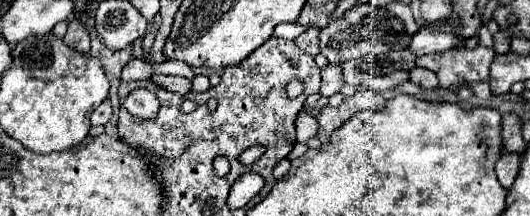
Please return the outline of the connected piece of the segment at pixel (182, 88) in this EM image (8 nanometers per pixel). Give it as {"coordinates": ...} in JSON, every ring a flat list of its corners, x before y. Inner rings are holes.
{"coordinates":[[155,75,153,81,169,91,175,91,179,95,185,95,191,91,191,81,187,77,173,77,173,75]]}

